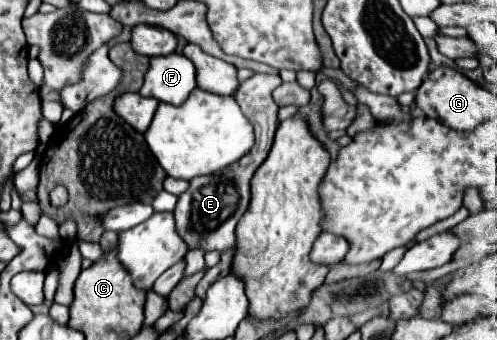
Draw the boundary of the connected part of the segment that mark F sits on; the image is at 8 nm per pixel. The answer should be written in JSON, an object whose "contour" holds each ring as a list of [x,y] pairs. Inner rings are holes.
{"contour":[[[179,53],[167,57],[151,57],[149,69],[143,77],[141,95],[155,97],[163,103],[181,105],[195,89],[195,67],[193,63]]]}

